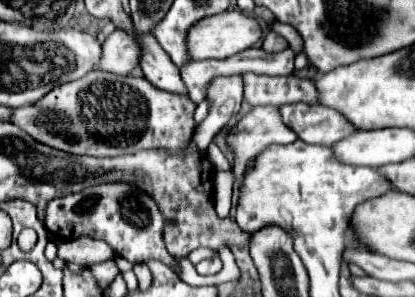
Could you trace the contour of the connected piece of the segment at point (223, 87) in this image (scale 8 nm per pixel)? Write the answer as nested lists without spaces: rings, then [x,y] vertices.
[[[220,76],[214,78],[206,88],[206,100],[210,102],[210,112],[202,124],[198,124],[192,140],[196,148],[206,152],[214,136],[230,122],[240,110],[242,100],[242,80],[240,76]]]

